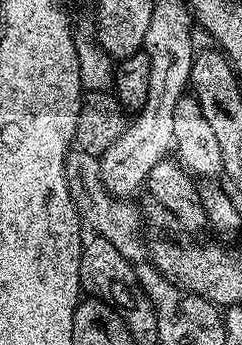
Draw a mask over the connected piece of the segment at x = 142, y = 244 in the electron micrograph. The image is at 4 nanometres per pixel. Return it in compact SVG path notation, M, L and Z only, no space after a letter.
M77 153L65 160L65 176L69 192L75 196L77 206L83 216L83 223L89 227L94 236L111 241L123 257L131 261L141 261L146 258L147 244L143 238L143 216L136 202L125 197L110 195L101 180L101 165L96 158L86 157Z

